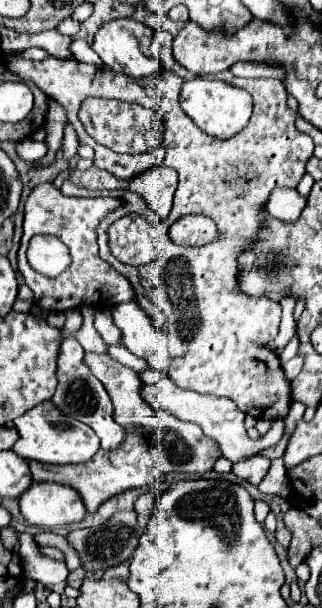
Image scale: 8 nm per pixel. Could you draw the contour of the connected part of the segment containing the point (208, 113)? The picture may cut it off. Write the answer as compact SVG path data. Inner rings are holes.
M194 78L194 80L184 82L182 92L180 92L180 104L184 112L196 122L196 126L200 126L206 134L220 140L228 140L236 136L236 132L246 128L252 116L252 96L242 88L236 88L232 84L218 82L218 80Z

